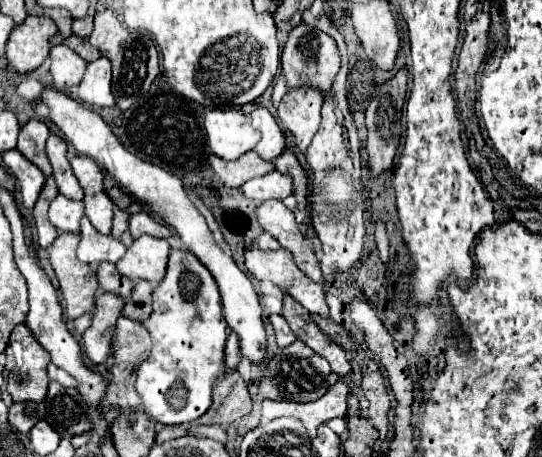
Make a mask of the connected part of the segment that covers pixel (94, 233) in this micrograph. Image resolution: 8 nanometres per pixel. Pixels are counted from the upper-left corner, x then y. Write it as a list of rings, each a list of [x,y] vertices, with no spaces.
[[[82,218],[82,240],[78,246],[78,258],[88,264],[118,262],[126,254],[122,240],[112,236],[102,236],[88,218]]]

